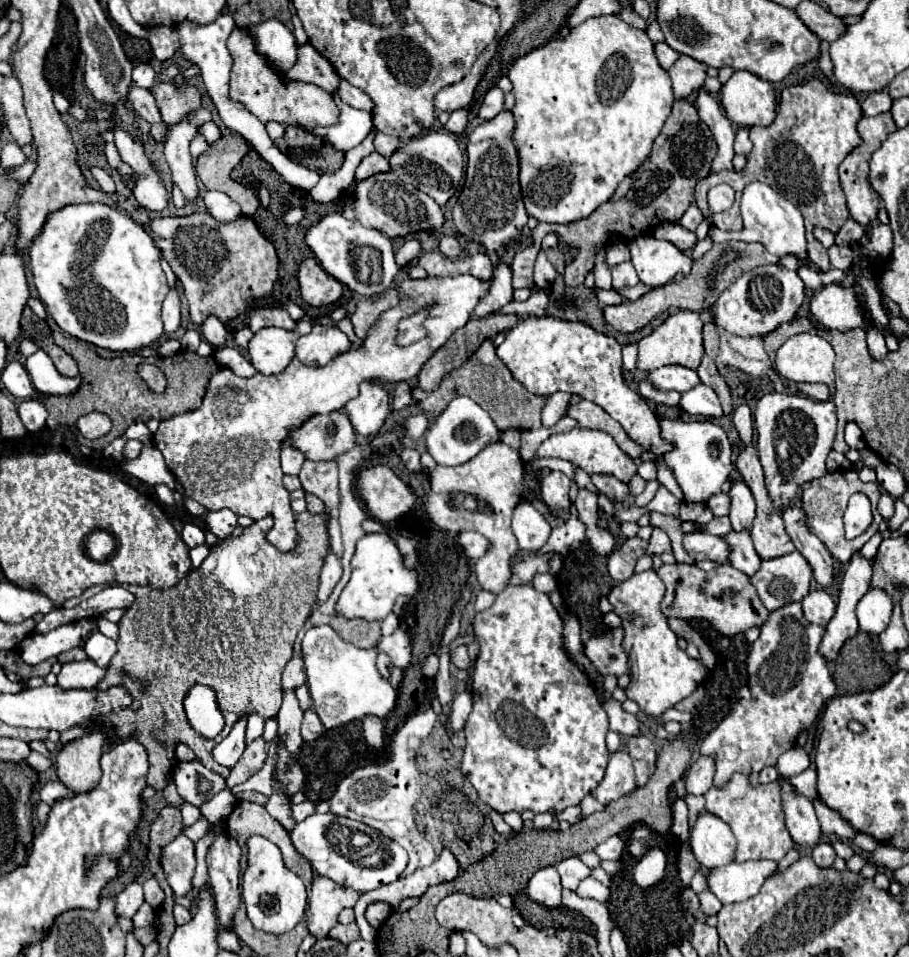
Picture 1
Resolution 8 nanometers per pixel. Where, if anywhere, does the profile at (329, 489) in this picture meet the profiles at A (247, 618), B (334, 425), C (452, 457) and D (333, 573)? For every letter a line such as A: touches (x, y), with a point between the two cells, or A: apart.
A: touches (328, 529)
B: touches (319, 460)
C: apart
D: touches (335, 554)

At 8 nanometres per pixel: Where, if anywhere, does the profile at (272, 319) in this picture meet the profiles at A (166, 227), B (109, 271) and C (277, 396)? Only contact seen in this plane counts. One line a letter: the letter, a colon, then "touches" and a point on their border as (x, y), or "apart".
A: touches (269, 305)
B: apart
C: apart

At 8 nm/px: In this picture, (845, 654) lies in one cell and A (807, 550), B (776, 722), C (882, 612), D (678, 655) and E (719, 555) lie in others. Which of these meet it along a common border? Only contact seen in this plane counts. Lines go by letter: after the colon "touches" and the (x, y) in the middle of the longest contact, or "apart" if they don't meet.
A: apart
B: touches (832, 674)
C: touches (866, 632)
D: apart
E: apart

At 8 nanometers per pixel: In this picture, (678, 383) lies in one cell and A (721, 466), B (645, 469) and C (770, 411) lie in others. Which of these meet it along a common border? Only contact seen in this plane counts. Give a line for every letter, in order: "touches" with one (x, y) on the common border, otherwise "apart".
A: apart
B: apart
C: apart

